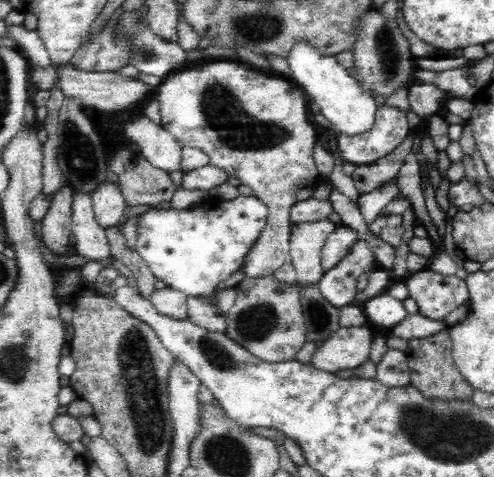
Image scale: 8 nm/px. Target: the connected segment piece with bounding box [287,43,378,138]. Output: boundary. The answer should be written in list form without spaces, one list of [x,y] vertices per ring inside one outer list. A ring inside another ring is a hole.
[[[306,43],[296,44],[292,48],[292,54],[287,60],[289,66],[288,78],[292,80],[300,90],[314,98],[325,119],[331,123],[338,137],[350,137],[364,135],[370,128],[374,128],[376,112],[378,110],[375,100],[368,98],[365,92],[359,90],[358,83],[350,76],[347,68],[342,67],[336,61],[335,55],[324,56],[318,54],[312,46]]]

